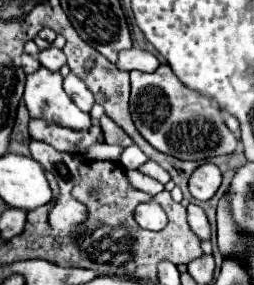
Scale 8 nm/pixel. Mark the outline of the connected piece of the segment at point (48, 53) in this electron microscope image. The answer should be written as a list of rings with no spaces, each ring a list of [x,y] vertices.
[[[47,48],[47,50],[41,50],[41,52],[39,52],[39,62],[41,62],[47,70],[59,72],[61,66],[67,64],[67,58],[65,58],[63,50],[59,50],[59,48]]]

